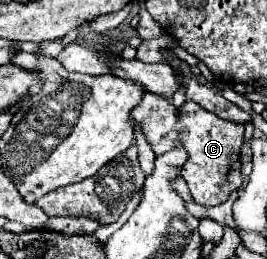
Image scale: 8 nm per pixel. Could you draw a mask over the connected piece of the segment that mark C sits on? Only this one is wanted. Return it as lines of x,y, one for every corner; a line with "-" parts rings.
149,91
143,95
141,103
131,111
131,121
135,129
141,129
155,155
163,155
169,149
175,149
177,145
185,147
189,159
181,169
181,177
187,181
195,203
205,207
221,205
229,199
233,191
241,187
243,175
239,149
243,145
245,131
241,123
221,119
215,113
203,109
201,105
195,105
195,101
185,101
181,107
175,107
167,97

